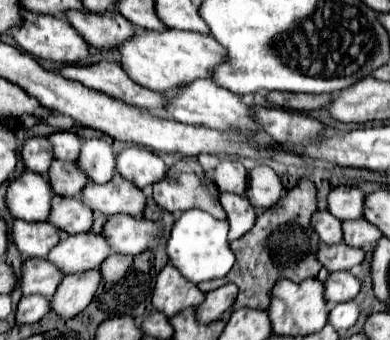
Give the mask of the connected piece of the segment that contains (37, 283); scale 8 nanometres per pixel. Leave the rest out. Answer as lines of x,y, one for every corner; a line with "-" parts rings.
26,259
22,263
22,295
44,295
44,297
52,297
58,281
62,281
62,273
58,273
58,269
54,269
54,265
50,265
46,259

